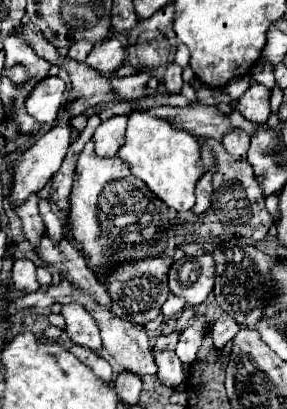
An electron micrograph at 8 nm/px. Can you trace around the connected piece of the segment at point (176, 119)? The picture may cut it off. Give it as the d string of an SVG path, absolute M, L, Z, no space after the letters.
M156 106L148 108L148 112L154 118L170 122L174 128L184 130L196 138L214 138L222 140L226 132L232 128L242 128L248 134L254 134L258 128L266 128L266 124L254 124L244 120L244 116L234 110L230 116L222 114L214 106L186 106L186 108L174 108L174 106Z

